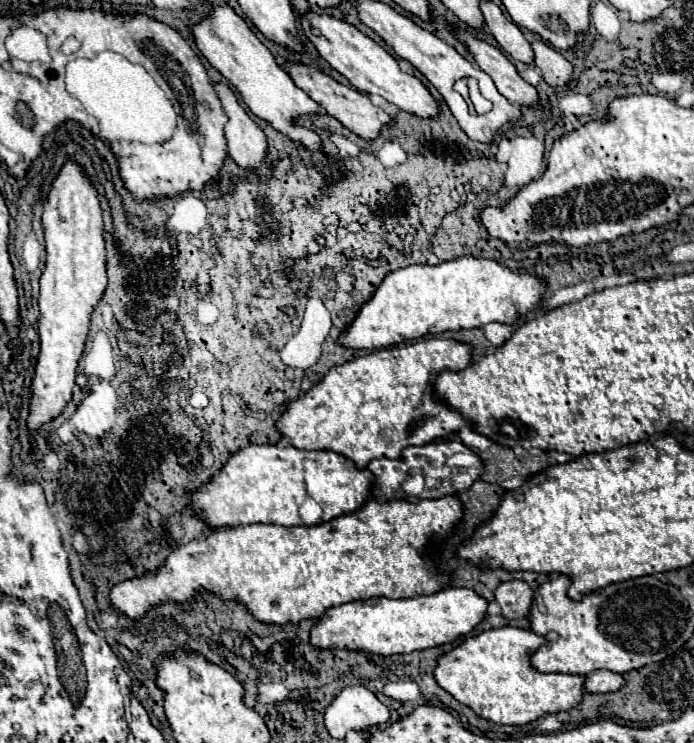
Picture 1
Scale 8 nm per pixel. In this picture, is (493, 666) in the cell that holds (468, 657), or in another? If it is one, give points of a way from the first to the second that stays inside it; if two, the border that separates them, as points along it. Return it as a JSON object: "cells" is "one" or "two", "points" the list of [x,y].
{"cells":"one","points":[[480,658]]}

